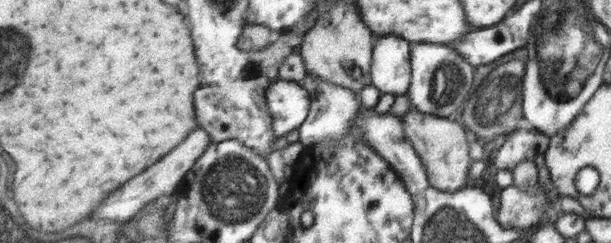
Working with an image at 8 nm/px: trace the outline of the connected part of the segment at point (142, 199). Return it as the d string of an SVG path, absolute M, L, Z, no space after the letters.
M198 128L193 131L188 140L184 140L176 150L172 150L172 154L168 154L168 158L160 160L156 166L152 166L152 170L146 170L144 174L132 178L132 182L126 182L120 190L116 190L116 194L112 194L112 198L108 198L108 202L104 202L104 206L100 206L100 210L96 210L92 218L127 221L156 200L174 198L186 173L198 162L212 142L214 140L206 129Z

